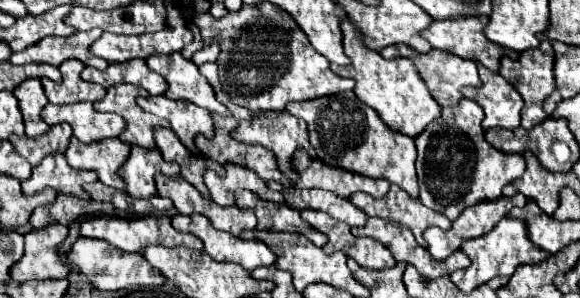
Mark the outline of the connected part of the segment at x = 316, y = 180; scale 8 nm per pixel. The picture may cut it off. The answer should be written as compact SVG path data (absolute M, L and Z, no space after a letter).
M295 151L293 165L299 171L299 181L293 183L299 189L327 189L339 197L349 197L355 191L365 191L373 197L381 197L389 191L387 179L365 179L365 175L353 175L353 171L341 171L341 167L327 167L321 159L311 159L307 151Z

